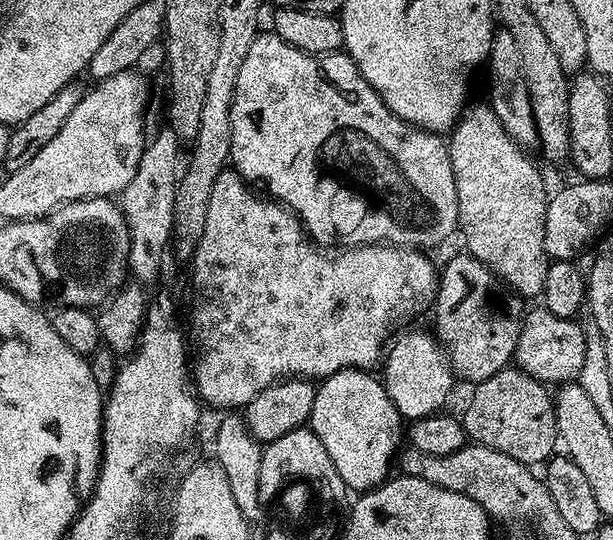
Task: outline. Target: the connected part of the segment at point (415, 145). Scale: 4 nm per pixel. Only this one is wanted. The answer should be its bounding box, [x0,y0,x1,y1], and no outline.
[229,29,460,249]

